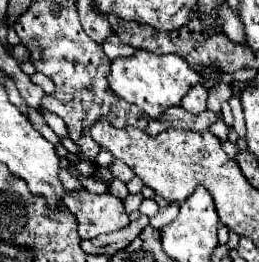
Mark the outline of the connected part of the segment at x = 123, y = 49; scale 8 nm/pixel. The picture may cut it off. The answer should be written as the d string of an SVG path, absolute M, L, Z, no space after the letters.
M110 36L108 42L102 46L102 50L106 52L106 56L110 60L116 60L116 58L128 58L128 56L134 56L138 50L128 46L128 44L122 44L118 36Z

